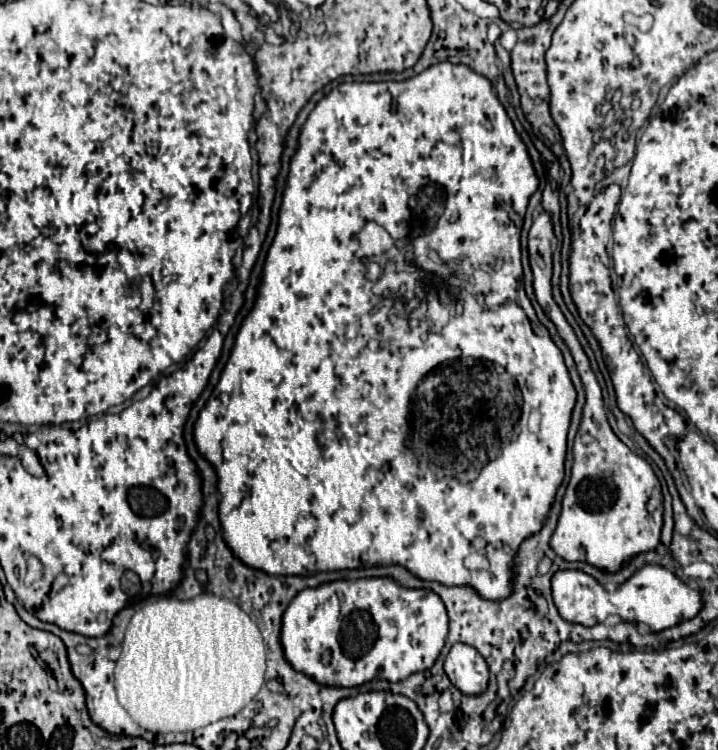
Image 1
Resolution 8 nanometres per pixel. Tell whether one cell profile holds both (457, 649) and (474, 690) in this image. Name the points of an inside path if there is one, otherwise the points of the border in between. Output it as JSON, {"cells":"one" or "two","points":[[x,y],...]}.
{"cells":"one","points":[[468,671]]}

